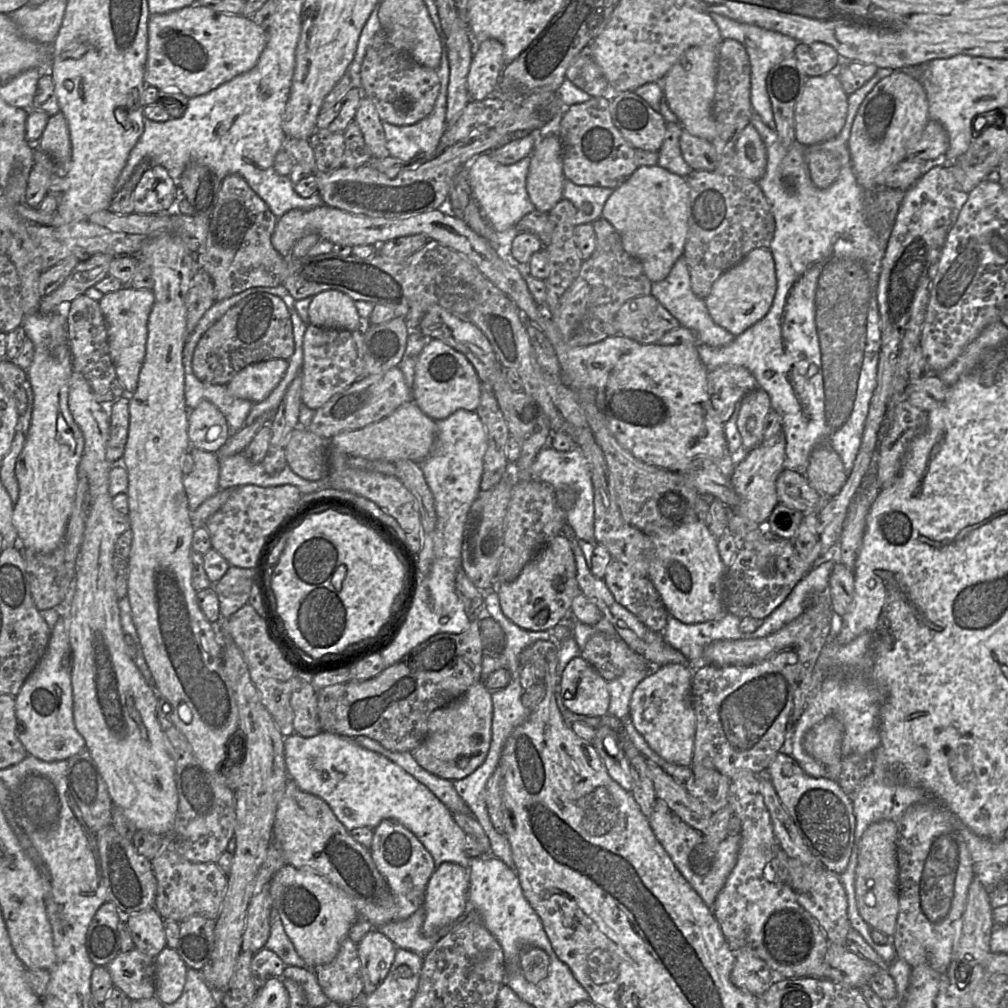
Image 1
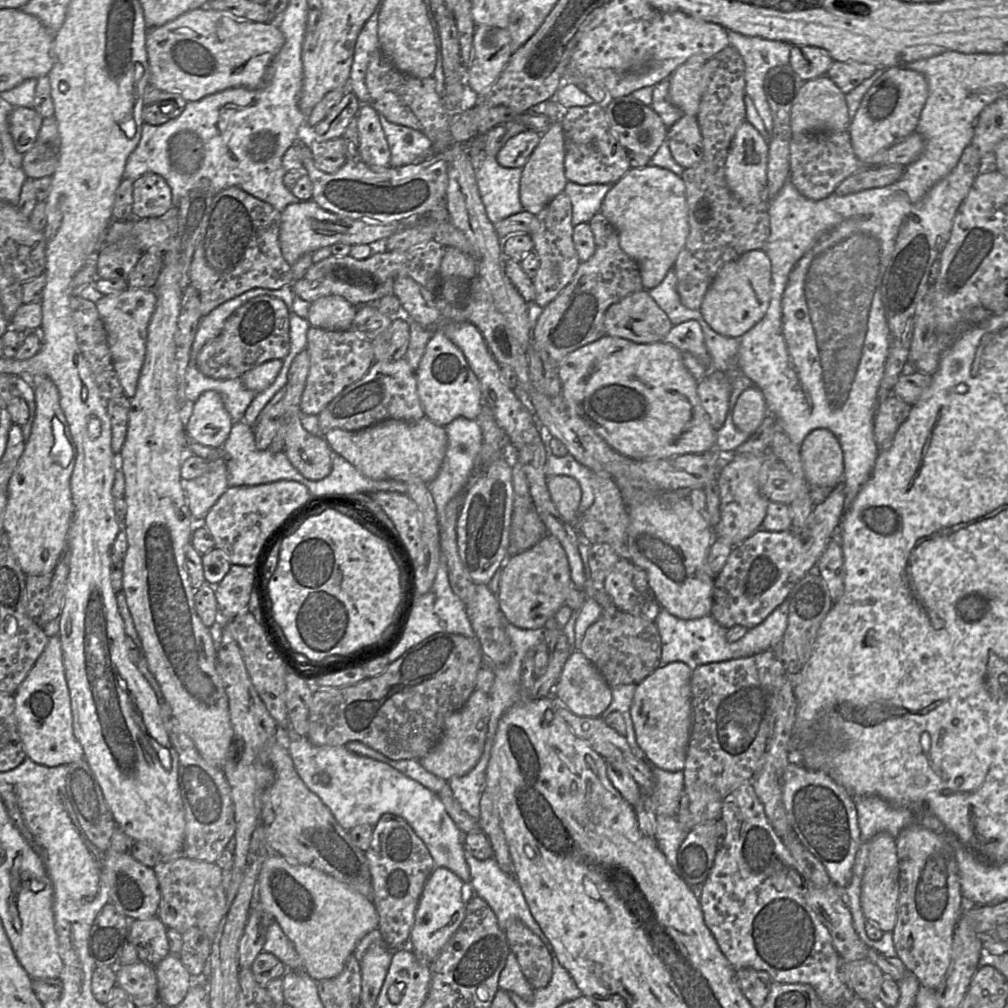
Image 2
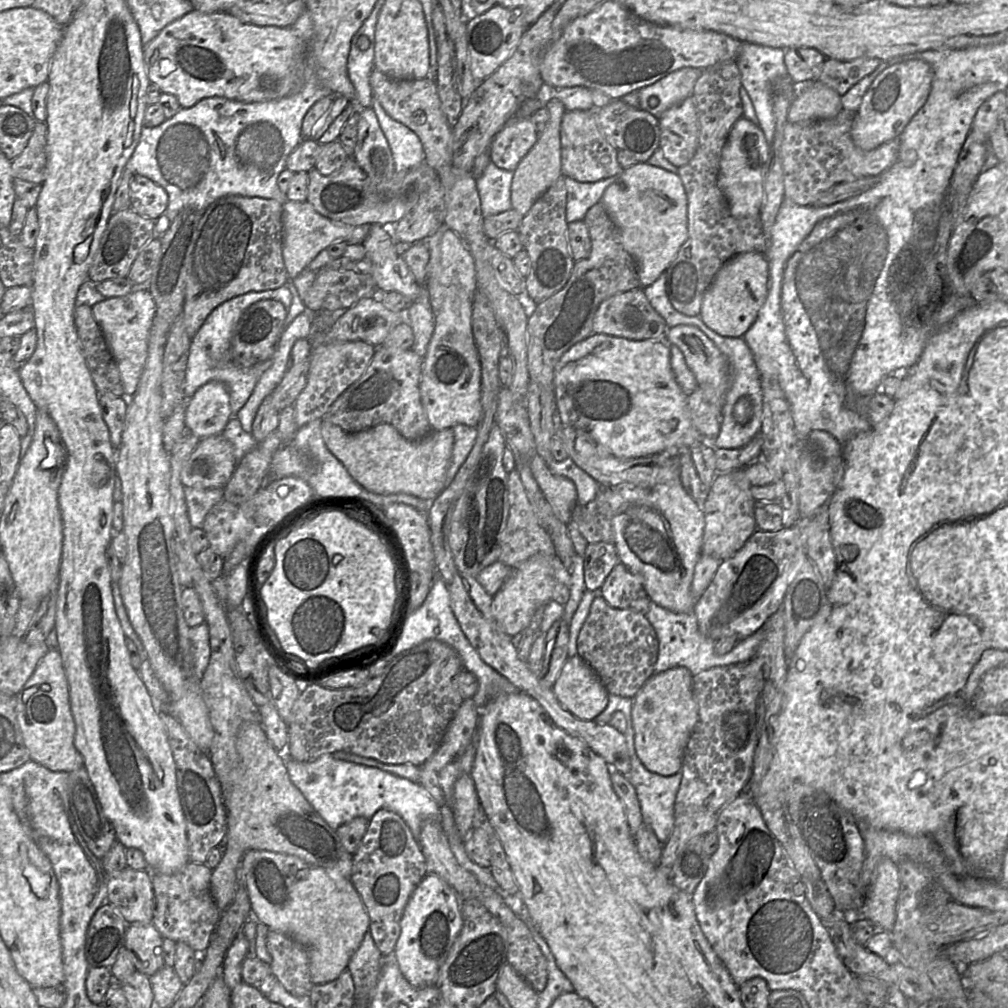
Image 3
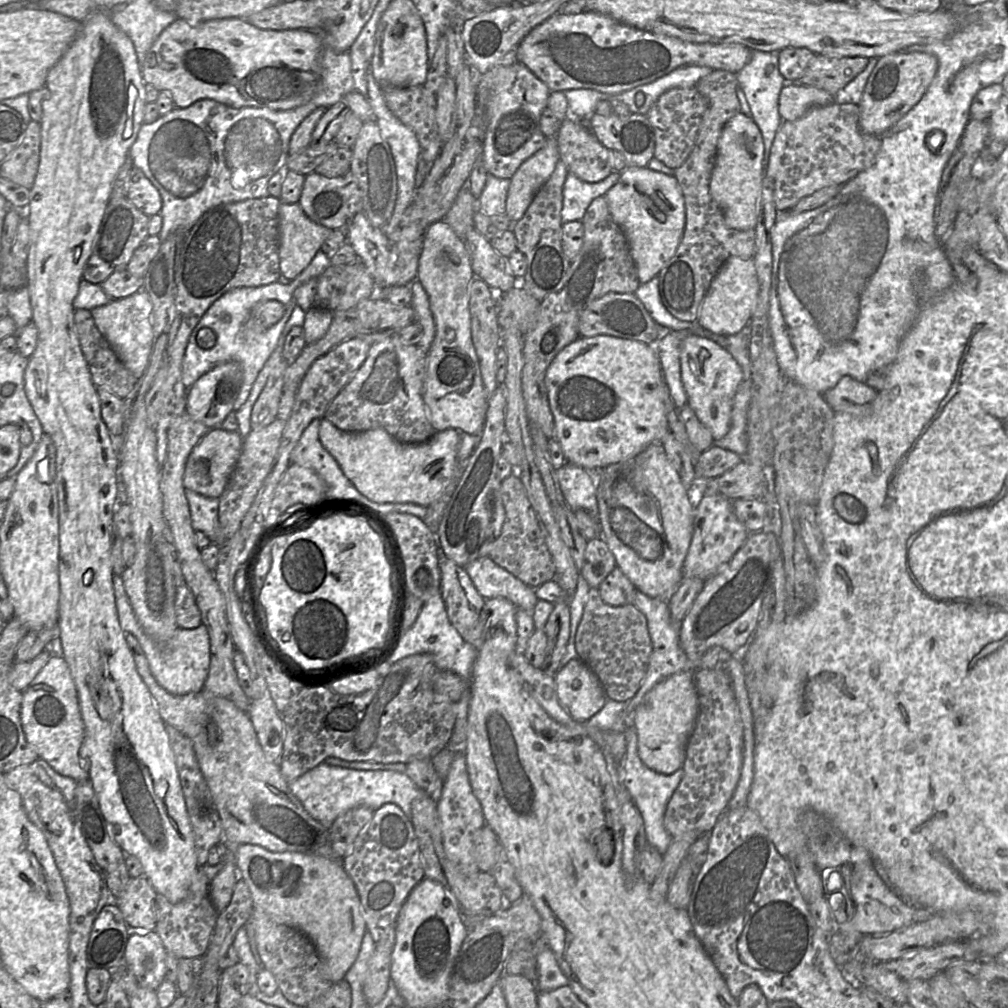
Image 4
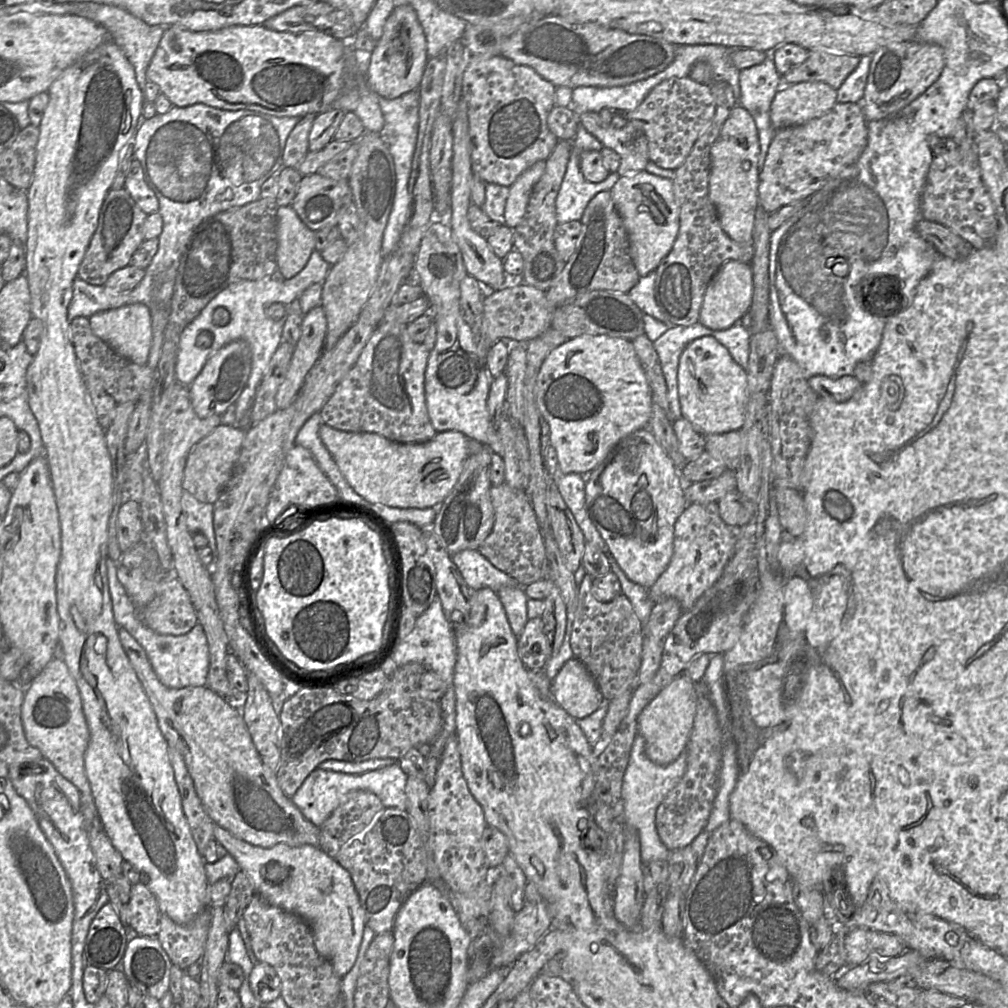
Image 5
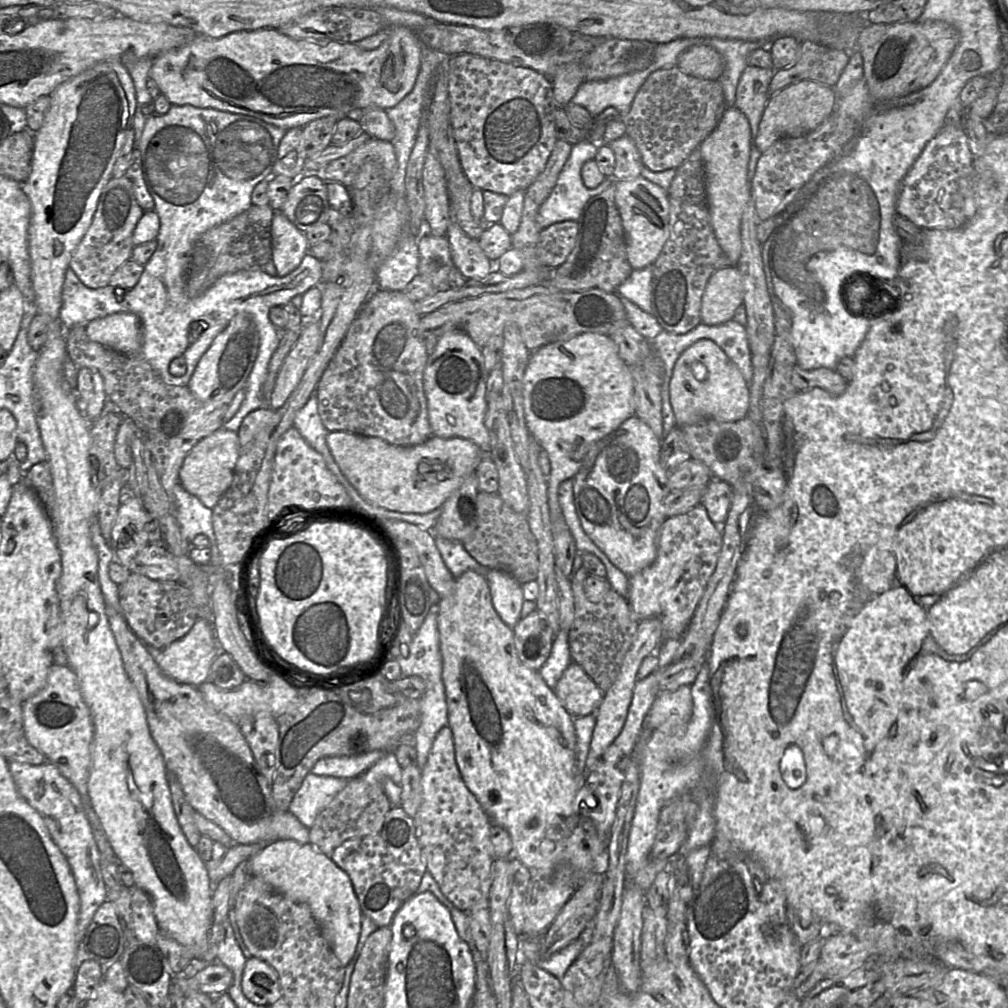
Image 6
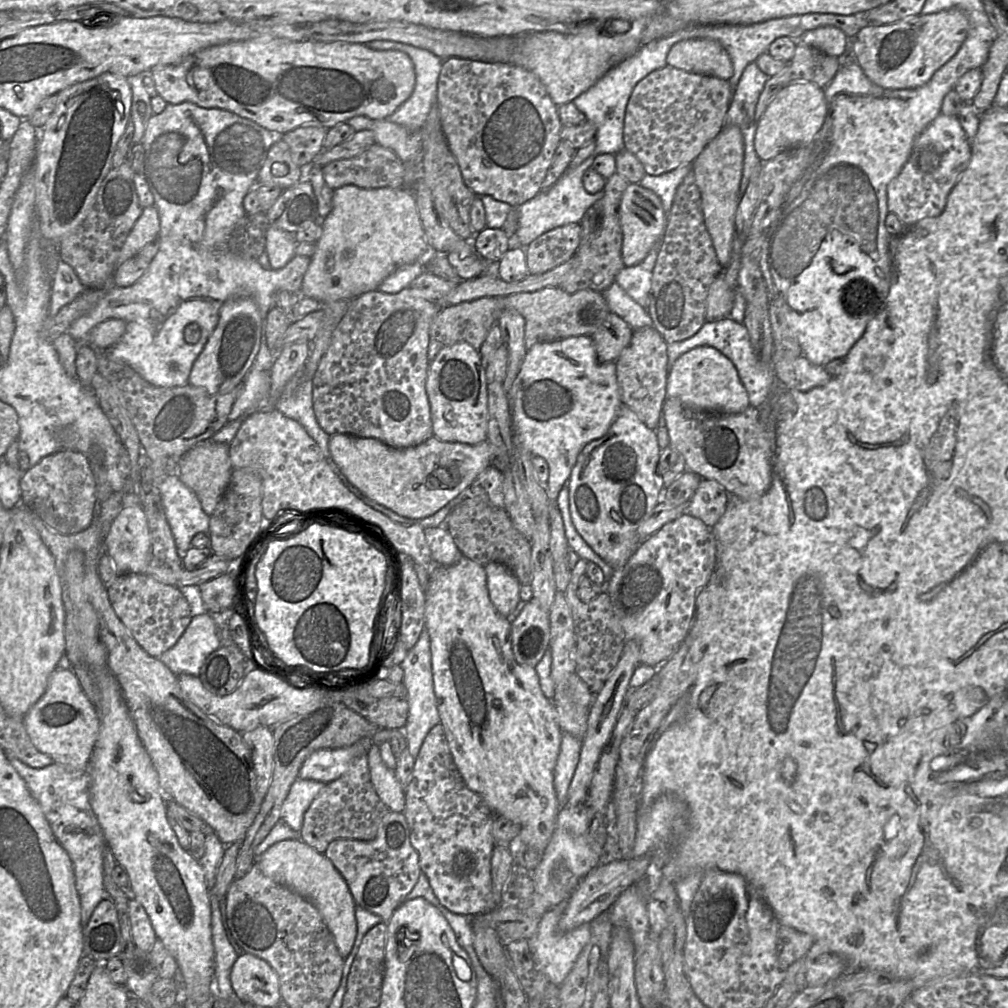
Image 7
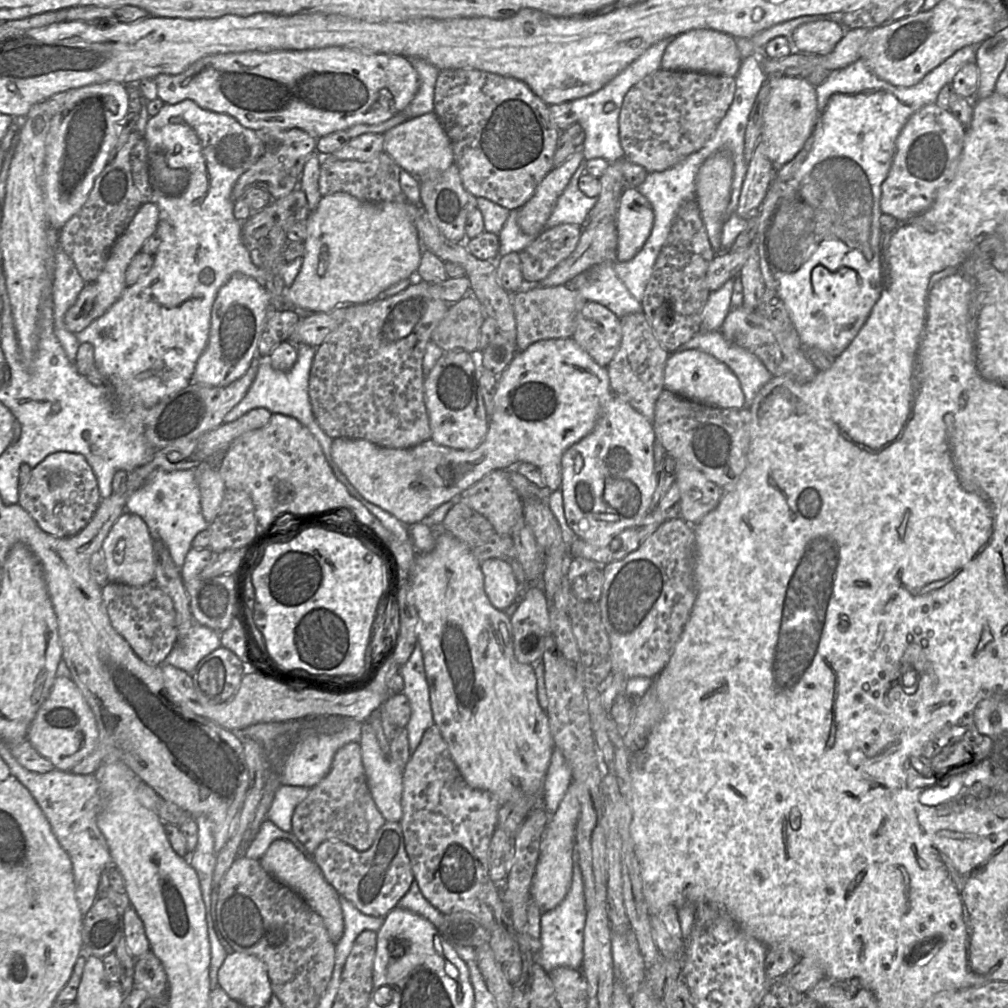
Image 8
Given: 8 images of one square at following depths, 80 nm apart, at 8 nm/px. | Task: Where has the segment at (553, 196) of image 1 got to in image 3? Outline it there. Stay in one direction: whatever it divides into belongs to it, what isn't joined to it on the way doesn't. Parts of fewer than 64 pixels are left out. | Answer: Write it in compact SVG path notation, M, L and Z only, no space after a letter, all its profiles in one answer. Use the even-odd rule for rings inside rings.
M557 97L549 100L547 108L550 113L547 126L539 134L536 144L518 164L512 179L512 209L522 216L525 216L537 199L563 175L561 170L560 125L566 110L563 103Z

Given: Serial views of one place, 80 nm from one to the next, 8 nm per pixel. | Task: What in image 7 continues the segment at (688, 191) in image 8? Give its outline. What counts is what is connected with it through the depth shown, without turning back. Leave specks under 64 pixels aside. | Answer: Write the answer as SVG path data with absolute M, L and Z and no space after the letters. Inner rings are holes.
M686 164L661 175L645 174L639 184L659 197L663 210L668 215L678 186L691 171L692 164Z

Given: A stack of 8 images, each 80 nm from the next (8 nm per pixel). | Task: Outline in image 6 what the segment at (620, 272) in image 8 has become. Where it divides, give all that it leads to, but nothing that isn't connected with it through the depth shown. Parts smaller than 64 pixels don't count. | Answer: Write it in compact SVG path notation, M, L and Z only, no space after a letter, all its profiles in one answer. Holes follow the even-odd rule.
M654 264L635 269L618 287L616 293L629 299L643 311L651 314L650 286Z

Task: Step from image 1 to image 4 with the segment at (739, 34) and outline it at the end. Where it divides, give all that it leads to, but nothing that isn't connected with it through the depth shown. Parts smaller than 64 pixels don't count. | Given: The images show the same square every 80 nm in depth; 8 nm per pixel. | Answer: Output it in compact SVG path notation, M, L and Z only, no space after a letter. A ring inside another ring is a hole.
M754 50L752 51L752 57L747 62L747 64L740 71L736 73L739 87L743 90L749 103L749 106L751 108L752 118L754 119L754 121L756 122L762 133L764 142L764 159L763 159L764 168L767 166L767 163L769 161L770 150L772 148L777 131L779 130L781 124L783 123L783 120L779 113L779 97L781 90L789 83L798 83L798 82L787 82L786 79L783 77L783 75L780 73L778 52L779 51L763 52Z

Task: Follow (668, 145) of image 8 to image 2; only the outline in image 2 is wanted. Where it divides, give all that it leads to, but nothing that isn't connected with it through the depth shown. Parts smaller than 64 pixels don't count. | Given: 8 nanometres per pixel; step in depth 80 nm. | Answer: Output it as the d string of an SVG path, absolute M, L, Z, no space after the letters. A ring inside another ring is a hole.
M683 115L668 127L666 140L673 159L684 169L695 166L703 157L703 140L696 116Z

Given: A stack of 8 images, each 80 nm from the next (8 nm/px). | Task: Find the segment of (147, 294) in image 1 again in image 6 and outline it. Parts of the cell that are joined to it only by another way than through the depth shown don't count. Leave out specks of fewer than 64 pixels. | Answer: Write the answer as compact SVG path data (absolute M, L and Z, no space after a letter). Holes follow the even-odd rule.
M118 312L88 323L90 340L125 355L138 355L142 347L140 319L131 312Z

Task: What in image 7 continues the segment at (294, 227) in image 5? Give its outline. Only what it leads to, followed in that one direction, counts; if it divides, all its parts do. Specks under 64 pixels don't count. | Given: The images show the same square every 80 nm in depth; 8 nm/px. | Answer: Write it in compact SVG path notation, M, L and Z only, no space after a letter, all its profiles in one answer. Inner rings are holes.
M269 226L266 233L265 252L273 269L284 267L296 254L298 242L294 233Z

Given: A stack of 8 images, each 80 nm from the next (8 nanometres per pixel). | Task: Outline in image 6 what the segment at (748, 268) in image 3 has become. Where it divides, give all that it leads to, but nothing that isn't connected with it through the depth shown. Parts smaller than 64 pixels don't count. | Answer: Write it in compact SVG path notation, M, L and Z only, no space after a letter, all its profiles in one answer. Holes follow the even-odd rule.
M736 265L717 270L707 282L701 302L702 324L716 326L733 320L739 306L743 305L743 279Z

